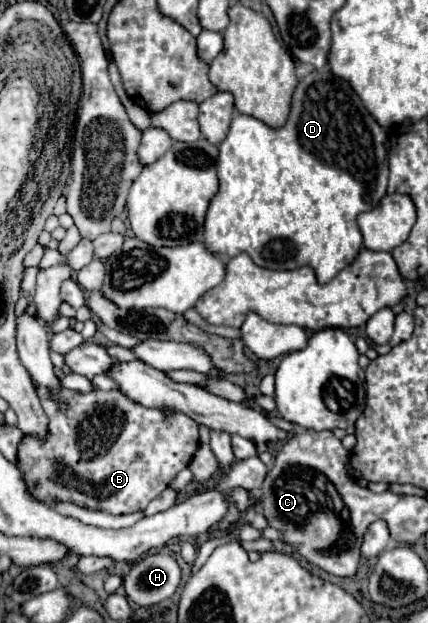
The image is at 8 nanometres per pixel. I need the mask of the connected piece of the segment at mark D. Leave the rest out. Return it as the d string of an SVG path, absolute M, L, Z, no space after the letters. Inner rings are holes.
M326 67L298 81L288 121L282 127L272 129L254 117L234 115L230 133L220 143L220 191L210 201L206 213L206 247L224 257L236 257L244 251L256 265L266 269L298 269L310 265L320 283L330 281L354 261L362 247L362 233L358 231L356 217L374 209L386 195L386 139L386 129L366 111L350 83L336 77Z

